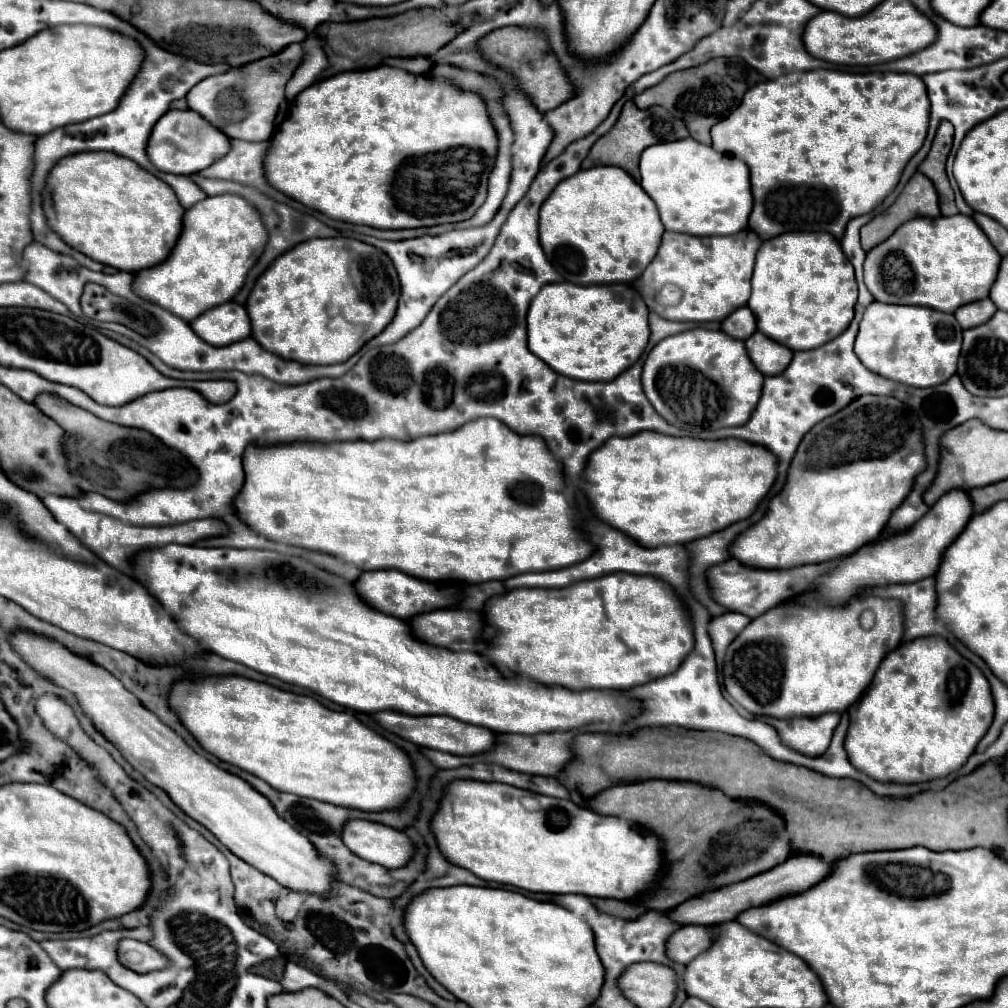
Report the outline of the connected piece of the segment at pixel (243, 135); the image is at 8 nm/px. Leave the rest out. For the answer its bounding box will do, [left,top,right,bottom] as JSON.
[188,44,304,142]

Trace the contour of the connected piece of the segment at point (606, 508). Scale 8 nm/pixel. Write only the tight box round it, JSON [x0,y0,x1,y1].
[584,430,778,548]

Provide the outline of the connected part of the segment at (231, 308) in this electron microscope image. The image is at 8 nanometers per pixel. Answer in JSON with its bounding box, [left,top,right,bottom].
[190,302,252,346]

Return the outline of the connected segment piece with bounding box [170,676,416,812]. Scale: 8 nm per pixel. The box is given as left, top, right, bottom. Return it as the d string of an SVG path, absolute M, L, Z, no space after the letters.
M242 676L204 680L182 678L172 686L170 706L204 750L228 764L252 772L280 792L326 800L330 804L364 812L384 812L404 808L416 790L416 770L406 750L360 722L356 716L330 710L312 696L284 692L270 684L254 682Z

